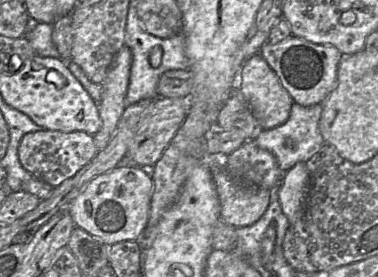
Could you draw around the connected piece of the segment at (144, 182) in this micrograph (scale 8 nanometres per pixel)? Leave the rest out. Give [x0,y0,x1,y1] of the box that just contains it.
[68,162,154,244]

